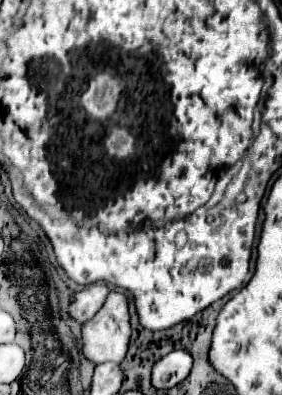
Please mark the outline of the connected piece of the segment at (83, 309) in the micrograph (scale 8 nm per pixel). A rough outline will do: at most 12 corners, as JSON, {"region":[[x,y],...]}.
{"region":[[105,283],[73,295],[69,315],[81,323],[101,309],[109,289]]}

